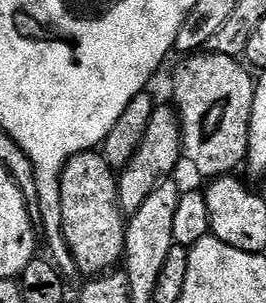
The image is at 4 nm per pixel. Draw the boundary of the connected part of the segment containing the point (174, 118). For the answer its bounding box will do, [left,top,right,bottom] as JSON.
[118,104,183,214]

